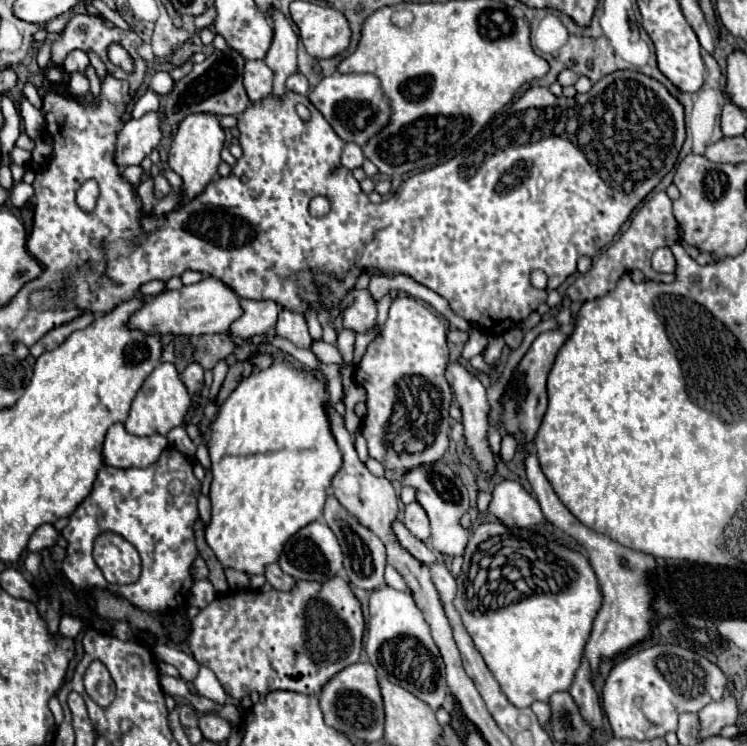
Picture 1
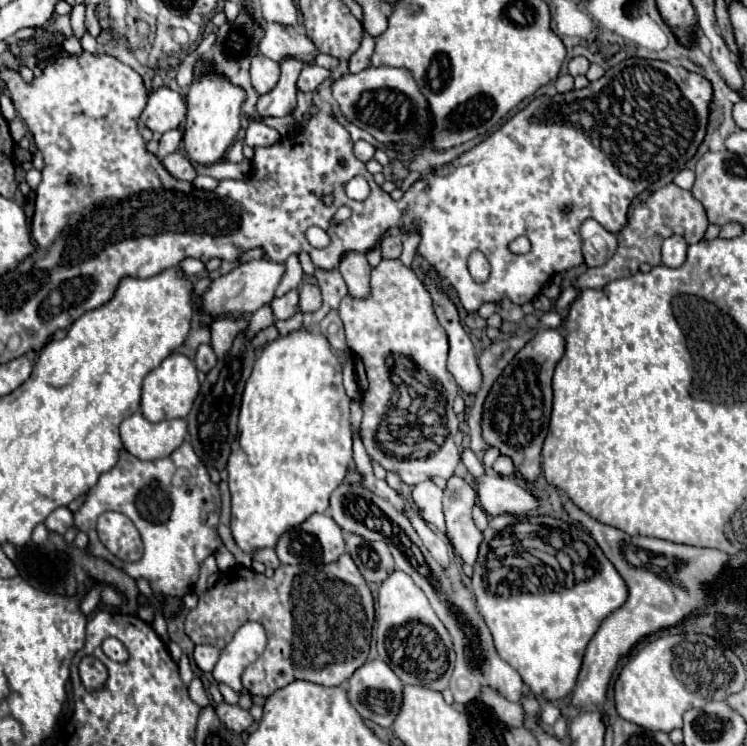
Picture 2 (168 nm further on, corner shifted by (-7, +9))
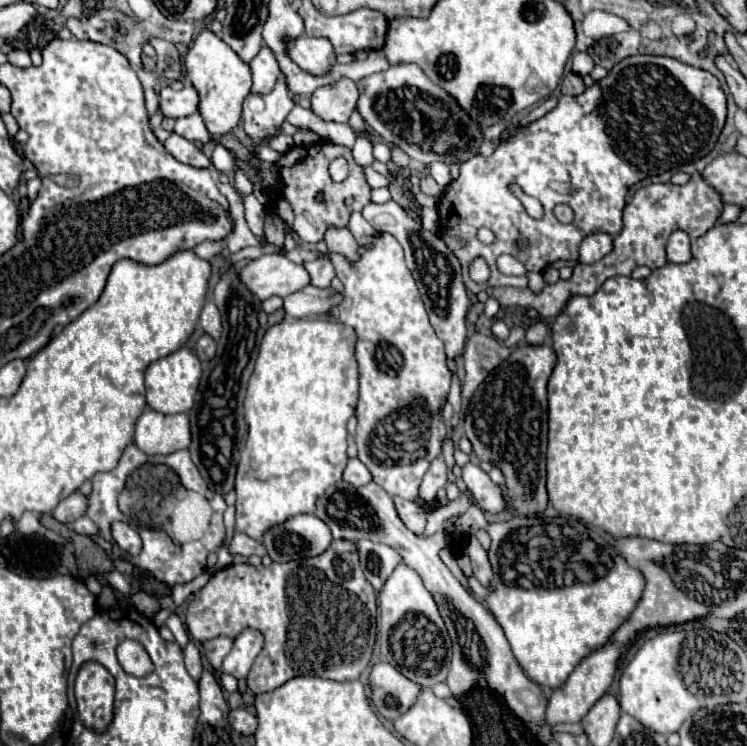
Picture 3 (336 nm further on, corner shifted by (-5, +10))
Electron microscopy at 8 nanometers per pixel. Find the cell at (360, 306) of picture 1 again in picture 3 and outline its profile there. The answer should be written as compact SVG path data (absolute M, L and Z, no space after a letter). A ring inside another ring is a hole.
M330 226L324 234L324 242L326 242L330 252L344 254L346 258L358 258L358 244L348 228Z

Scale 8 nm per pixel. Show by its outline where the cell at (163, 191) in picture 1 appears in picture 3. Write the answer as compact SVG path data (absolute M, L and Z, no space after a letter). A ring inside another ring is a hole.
M172 134L164 142L164 146L174 158L178 158L184 164L190 164L190 166L196 166L196 168L208 168L210 166L210 158L194 142L190 142L190 140L186 140L178 134Z

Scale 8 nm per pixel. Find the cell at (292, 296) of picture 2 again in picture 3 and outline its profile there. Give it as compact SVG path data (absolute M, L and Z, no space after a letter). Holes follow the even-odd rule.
M306 286L284 298L284 310L292 318L308 318L328 314L342 302L342 294L328 288Z

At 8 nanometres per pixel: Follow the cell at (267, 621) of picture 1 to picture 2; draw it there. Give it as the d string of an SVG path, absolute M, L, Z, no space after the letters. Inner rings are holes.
M344 553L336 563L328 565L280 565L270 579L262 573L236 565L226 573L220 573L218 583L200 595L196 609L192 609L186 617L186 635L196 645L212 645L224 649L228 641L232 641L238 627L242 627L246 621L260 623L268 637L264 653L242 673L242 685L250 691L250 695L268 697L296 679L324 687L336 687L346 683L348 677L368 659L370 631L374 623L374 601L368 585L364 583L348 553Z

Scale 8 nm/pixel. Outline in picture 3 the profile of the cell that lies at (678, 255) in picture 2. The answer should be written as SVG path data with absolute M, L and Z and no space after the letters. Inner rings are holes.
M676 230L668 240L666 252L668 252L668 262L674 262L674 264L690 262L692 254L690 254L690 238L688 238L688 234L682 232L682 230Z

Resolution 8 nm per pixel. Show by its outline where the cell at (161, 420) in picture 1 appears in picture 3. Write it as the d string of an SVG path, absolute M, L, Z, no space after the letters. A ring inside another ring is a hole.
M188 346L152 362L146 370L146 400L148 406L162 412L162 414L176 414L188 412L194 404L194 396L198 392L198 382L202 376L202 366L194 350Z

